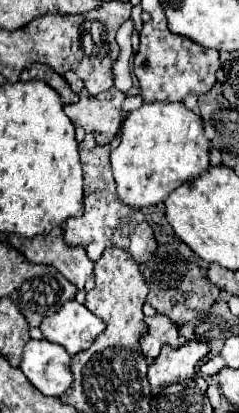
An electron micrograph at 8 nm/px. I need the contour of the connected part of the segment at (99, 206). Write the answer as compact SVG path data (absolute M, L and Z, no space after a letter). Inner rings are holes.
M91 134L85 136L85 140L79 144L83 174L85 174L85 212L81 218L69 218L63 226L65 240L69 246L83 246L87 250L87 256L91 260L97 260L101 252L109 246L123 248L131 252L135 262L145 264L155 254L155 236L151 226L145 222L145 218L123 218L129 214L129 208L119 204L117 192L115 192L115 180L109 164L109 152L113 150L113 144L99 146Z

